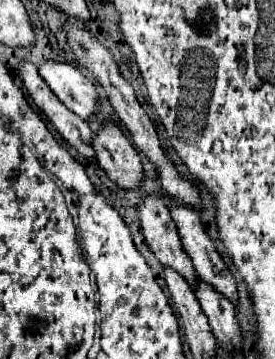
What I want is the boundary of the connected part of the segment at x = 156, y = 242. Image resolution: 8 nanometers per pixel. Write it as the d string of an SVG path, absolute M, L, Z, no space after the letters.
M148 197L138 207L138 213L140 213L144 239L152 249L152 253L158 257L162 265L178 271L184 277L184 281L194 289L198 283L198 277L192 267L192 261L188 259L188 253L180 243L176 223L172 221L172 215L166 203L158 197Z

